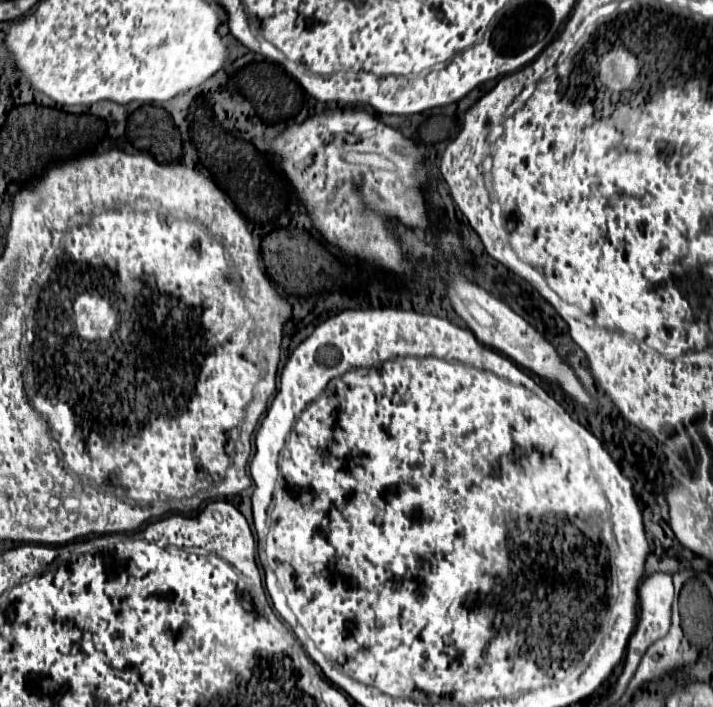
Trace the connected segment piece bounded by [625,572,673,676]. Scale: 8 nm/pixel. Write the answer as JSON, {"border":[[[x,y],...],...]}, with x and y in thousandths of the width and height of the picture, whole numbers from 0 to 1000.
{"border":[[[913,812],[902,820],[902,826],[896,829],[896,854],[899,854],[899,866],[896,866],[896,880],[893,888],[882,905],[879,914],[879,936],[877,945],[882,948],[882,956],[891,953],[891,945],[896,942],[896,934],[902,931],[902,922],[907,922],[907,917],[919,908],[927,905],[941,885],[941,854],[944,854],[944,820],[938,812]]]}

